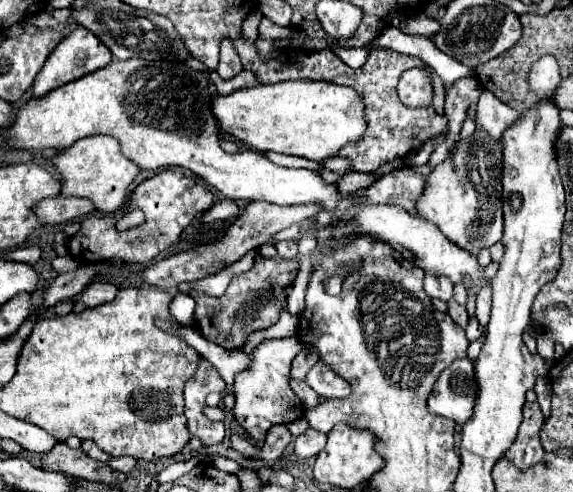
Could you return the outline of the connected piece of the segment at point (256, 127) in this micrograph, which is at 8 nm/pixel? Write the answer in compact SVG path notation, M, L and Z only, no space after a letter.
M295 79L295 81L281 81L273 85L255 85L243 87L229 95L215 95L213 97L213 115L219 121L219 133L241 141L245 147L255 151L277 151L285 155L297 155L313 161L325 161L327 157L335 157L339 149L347 143L355 143L365 133L365 113L363 103L351 87L335 85L335 83L321 83L311 79Z

